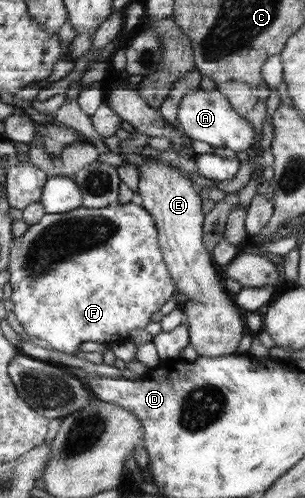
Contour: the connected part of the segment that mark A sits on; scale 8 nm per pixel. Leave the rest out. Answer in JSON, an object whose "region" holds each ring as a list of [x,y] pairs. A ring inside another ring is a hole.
{"region":[[[217,90],[191,91],[181,97],[177,110],[180,128],[193,140],[202,140],[212,147],[230,148],[235,152],[249,152],[255,138],[255,128],[242,116],[239,116],[222,92]]]}

